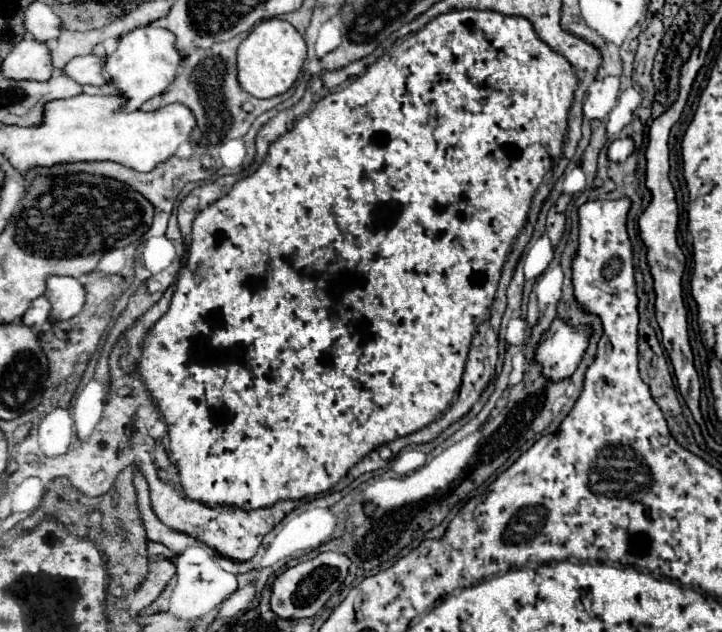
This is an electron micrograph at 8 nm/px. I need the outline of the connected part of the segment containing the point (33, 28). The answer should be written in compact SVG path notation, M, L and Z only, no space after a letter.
M33 2L25 10L25 30L39 42L49 42L59 36L61 20L59 16L41 2Z

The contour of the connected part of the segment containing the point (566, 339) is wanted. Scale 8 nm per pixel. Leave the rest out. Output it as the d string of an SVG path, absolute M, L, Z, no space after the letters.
M555 318L535 348L535 362L541 366L543 378L551 382L569 378L587 350L589 334L585 326L569 326Z

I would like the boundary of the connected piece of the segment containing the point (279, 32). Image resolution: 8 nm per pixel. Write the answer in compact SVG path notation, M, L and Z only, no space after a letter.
M271 18L259 22L253 32L239 44L237 50L237 82L255 98L273 98L287 92L303 66L307 56L303 36L285 20Z

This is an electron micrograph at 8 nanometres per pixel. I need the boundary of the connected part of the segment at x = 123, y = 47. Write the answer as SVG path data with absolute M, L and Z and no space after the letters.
M161 26L135 28L119 38L117 50L107 56L101 72L105 74L107 84L113 84L117 88L115 96L125 100L121 104L121 110L139 110L141 104L149 100L149 96L153 98L157 94L163 94L165 88L173 82L181 62L179 52L173 48L173 40L175 36Z

